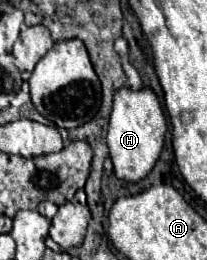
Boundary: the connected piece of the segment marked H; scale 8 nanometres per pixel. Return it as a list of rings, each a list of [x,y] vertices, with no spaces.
[[[121,87],[115,91],[109,129],[107,129],[107,145],[115,167],[115,175],[119,179],[131,183],[143,179],[159,159],[165,133],[167,133],[167,119],[163,115],[163,107],[157,95],[151,89],[141,87],[139,91],[133,91],[129,87]]]

